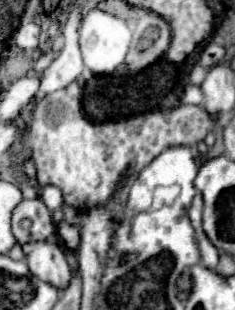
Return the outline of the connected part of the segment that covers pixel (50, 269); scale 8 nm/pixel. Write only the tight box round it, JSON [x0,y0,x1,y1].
[22,240,72,290]

